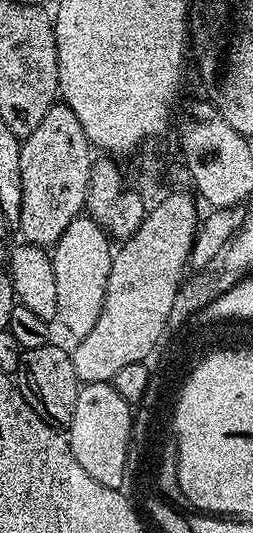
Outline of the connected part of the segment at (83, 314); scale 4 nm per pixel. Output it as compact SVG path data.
M90 217L71 222L50 252L53 277L57 277L57 313L55 319L69 334L82 337L97 325L105 289L111 272L113 243L100 223Z

